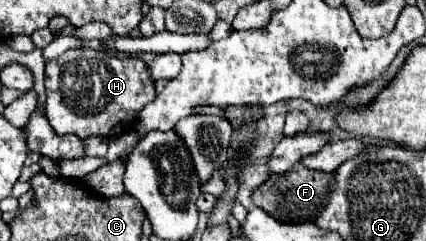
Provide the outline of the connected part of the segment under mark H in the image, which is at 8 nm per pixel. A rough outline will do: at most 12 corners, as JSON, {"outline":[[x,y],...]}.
{"outline":[[69,51],[45,67],[55,133],[119,137],[155,99],[139,57]]}

